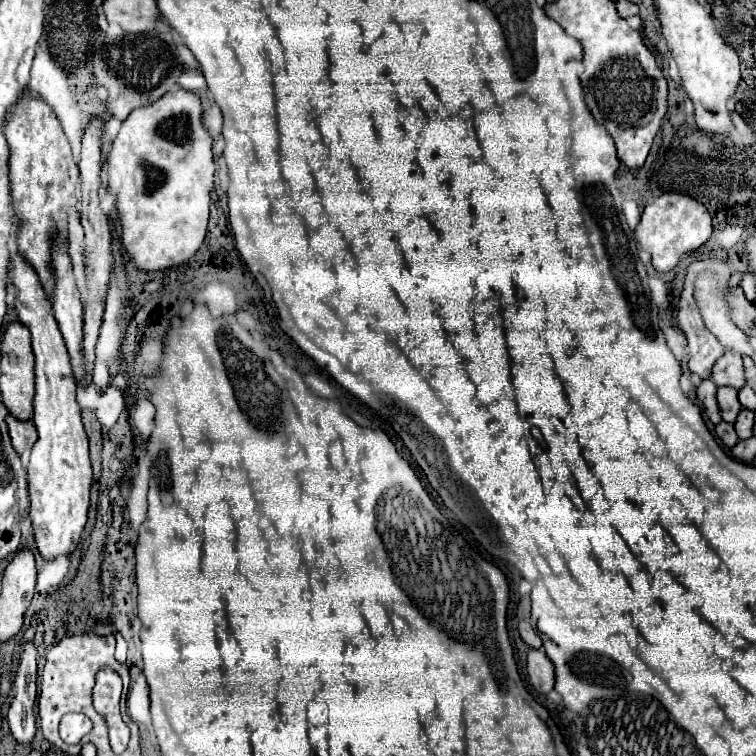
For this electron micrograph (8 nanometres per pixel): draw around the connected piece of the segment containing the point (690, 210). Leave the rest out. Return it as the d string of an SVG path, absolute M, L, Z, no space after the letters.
M666 192L654 198L642 214L640 224L634 230L636 242L652 254L652 266L658 272L670 272L684 254L698 250L712 234L712 216L706 206L686 194Z

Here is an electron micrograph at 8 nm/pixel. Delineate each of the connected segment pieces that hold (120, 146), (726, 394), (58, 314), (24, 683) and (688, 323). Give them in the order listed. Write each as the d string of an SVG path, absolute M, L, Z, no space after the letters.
M182 88L164 94L152 106L132 110L122 122L108 156L108 186L116 194L122 244L140 270L184 264L200 248L214 174L210 148L212 136L202 126L200 98Z
M724 386L724 388L718 388L718 406L720 406L720 414L722 414L722 420L724 422L730 422L734 424L736 422L736 416L740 414L742 406L736 398L738 390L736 388L730 388L730 386Z
M66 248L54 250L52 252L52 268L54 268L54 278L56 278L56 288L52 296L52 308L54 308L54 318L60 326L60 332L64 336L70 362L72 362L72 372L76 382L84 382L86 370L84 370L84 354L82 354L82 304L80 304L80 294L76 288L76 280L72 274L72 264L68 258Z
M24 644L20 666L16 672L16 696L8 712L8 722L18 744L28 746L36 734L36 648L34 644Z
M684 288L678 304L678 324L688 338L688 368L700 378L710 378L716 358L720 358L718 338L706 330L692 290Z

